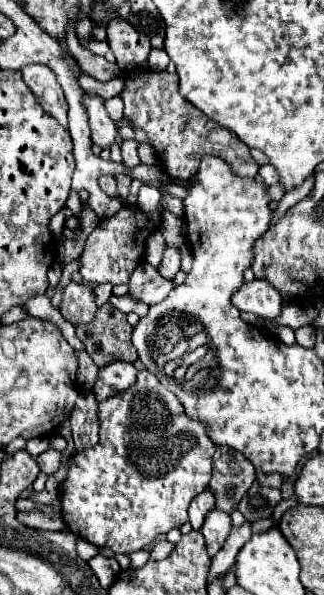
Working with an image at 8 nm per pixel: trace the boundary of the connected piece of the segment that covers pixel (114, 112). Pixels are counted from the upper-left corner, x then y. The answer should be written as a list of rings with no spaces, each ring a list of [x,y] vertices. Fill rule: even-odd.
[[[117,95],[117,97],[107,99],[107,101],[105,101],[105,109],[107,109],[109,117],[111,117],[115,123],[123,119],[123,101],[121,101],[121,97],[119,97],[119,95]]]

